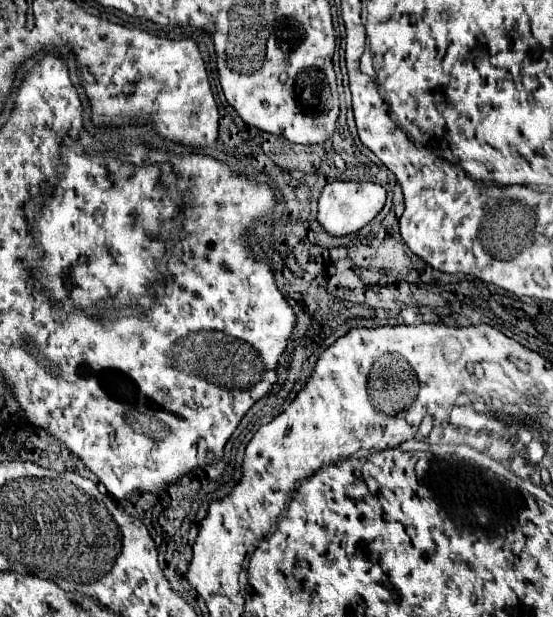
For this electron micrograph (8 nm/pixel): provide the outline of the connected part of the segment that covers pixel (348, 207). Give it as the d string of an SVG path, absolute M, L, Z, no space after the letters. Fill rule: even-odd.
M353 181L327 183L319 197L317 221L327 233L343 237L363 229L369 221L373 221L379 215L383 205L385 205L385 189L377 183L353 183Z

